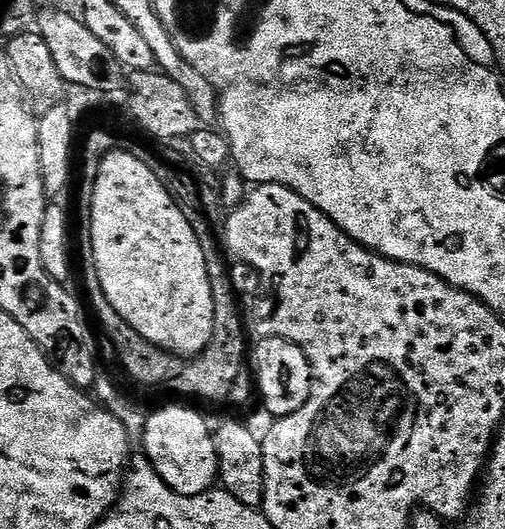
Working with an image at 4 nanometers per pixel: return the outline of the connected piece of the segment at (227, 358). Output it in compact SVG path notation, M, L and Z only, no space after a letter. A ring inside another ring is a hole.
M214 310L213 335L210 336L209 344L203 353L196 355L188 361L180 374L174 377L169 384L183 396L211 400L213 402L230 395L235 383L240 379L243 366L247 362L247 351L249 346L245 344L245 330L240 320L239 310Z

